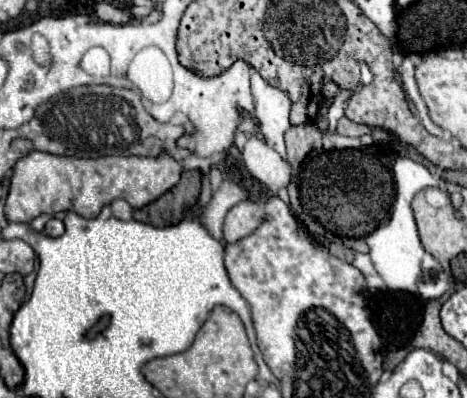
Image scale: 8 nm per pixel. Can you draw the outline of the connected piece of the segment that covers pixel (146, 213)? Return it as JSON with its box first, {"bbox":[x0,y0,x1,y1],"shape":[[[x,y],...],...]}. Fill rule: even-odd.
{"bbox":[134,170,200,226],"shape":[[[186,170],[180,178],[180,182],[168,190],[166,194],[162,194],[158,200],[154,200],[152,204],[134,210],[134,220],[140,222],[148,222],[154,226],[166,226],[174,220],[178,220],[182,216],[184,210],[188,210],[190,206],[196,204],[198,194],[200,194],[200,172],[198,170]]]}

